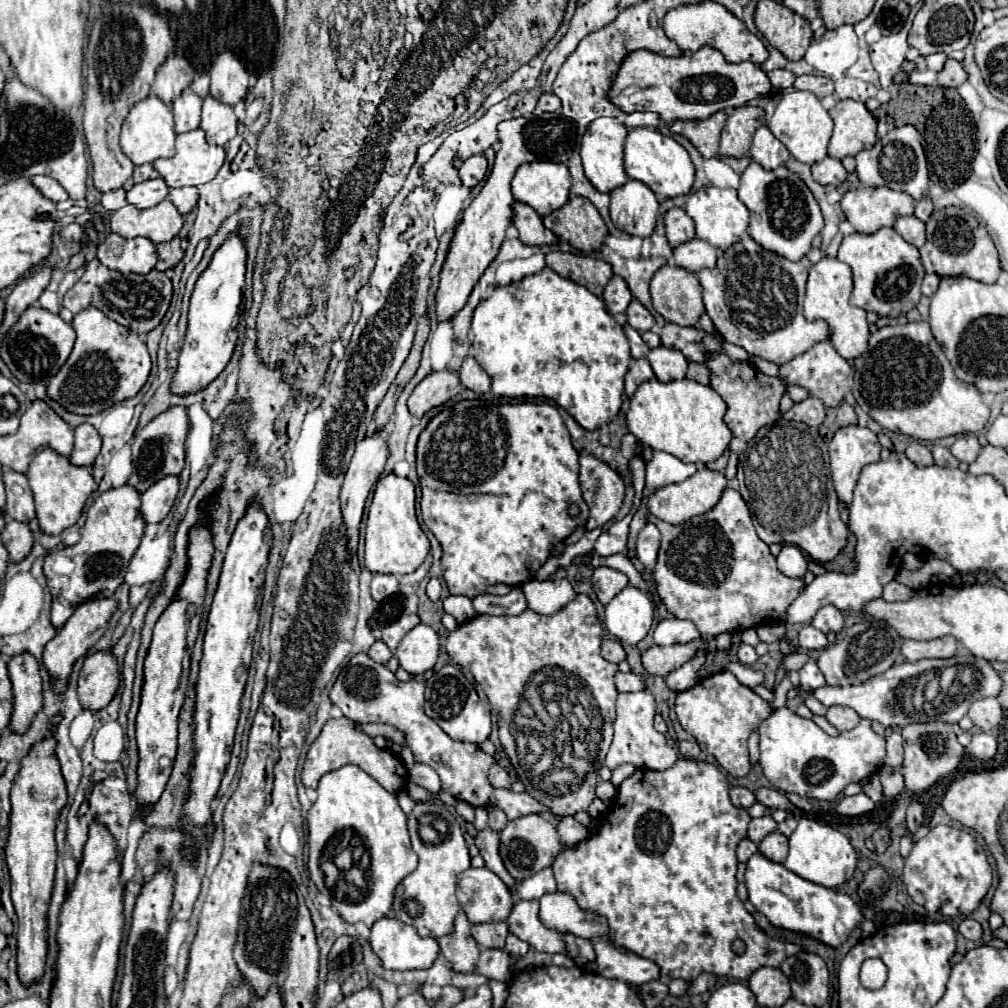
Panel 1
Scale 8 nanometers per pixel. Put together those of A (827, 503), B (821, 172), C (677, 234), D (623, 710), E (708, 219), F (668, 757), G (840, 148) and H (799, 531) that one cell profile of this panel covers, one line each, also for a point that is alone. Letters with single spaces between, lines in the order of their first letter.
A H
B
C
D F
E
G

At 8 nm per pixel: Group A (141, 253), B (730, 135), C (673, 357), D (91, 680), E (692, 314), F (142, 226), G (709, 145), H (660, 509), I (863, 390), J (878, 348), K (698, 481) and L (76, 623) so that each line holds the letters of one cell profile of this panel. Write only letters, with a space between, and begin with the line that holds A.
A
B
C
D
E
F
G
H K
I J
L

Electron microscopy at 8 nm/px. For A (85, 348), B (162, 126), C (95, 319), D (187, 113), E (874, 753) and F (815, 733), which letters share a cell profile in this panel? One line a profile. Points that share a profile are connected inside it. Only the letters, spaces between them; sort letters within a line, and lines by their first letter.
A C
B
D
E F

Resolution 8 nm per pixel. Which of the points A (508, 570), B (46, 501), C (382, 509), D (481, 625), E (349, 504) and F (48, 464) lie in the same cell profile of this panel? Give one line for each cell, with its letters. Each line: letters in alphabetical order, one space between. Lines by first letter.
A
B F
C
D
E

